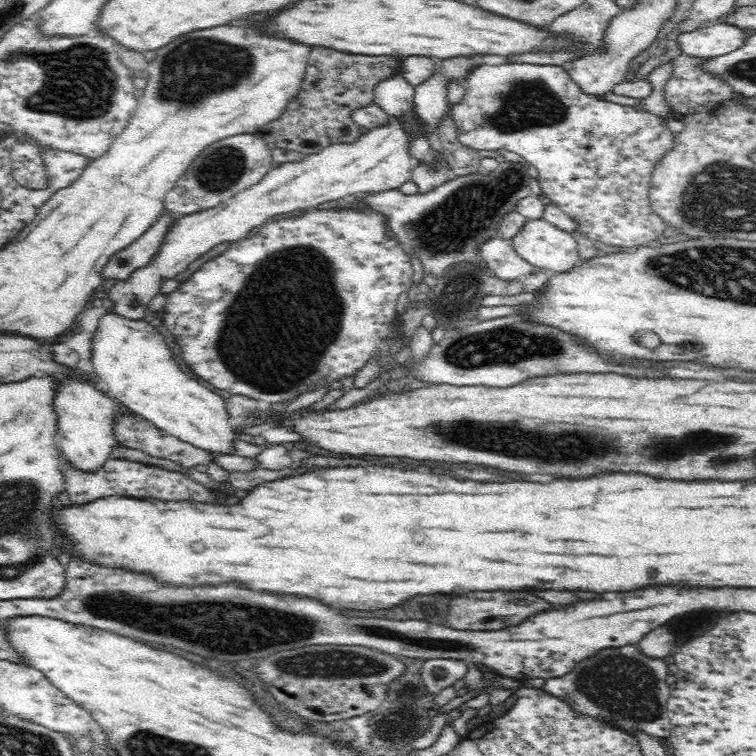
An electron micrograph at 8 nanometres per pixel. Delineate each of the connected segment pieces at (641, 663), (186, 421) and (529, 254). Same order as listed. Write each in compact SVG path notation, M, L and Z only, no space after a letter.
M632 645L600 650L581 660L570 672L545 679L543 689L563 696L574 708L603 716L626 731L641 728L652 736L668 736L670 720L664 710L668 696L668 674L662 660L636 653Z
M112 308L100 314L96 328L92 330L90 336L90 362L94 368L92 375L104 390L137 416L194 447L232 454L230 442L236 438L238 432L234 432L234 429L227 424L229 414L225 410L223 398L180 370L164 337L156 327L150 325L147 318L132 318Z
M542 217L524 218L518 230L510 236L512 248L535 269L566 270L578 260L572 235Z

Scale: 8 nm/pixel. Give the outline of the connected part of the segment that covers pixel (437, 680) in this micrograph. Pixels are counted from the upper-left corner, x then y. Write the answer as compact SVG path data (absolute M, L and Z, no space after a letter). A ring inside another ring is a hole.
M454 658L425 659L422 664L422 676L426 688L440 693L443 688L460 680L468 668L468 662Z

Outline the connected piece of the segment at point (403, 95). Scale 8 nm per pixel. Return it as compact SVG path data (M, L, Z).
M399 71L382 76L372 86L372 99L387 114L408 114L412 102L412 85Z

